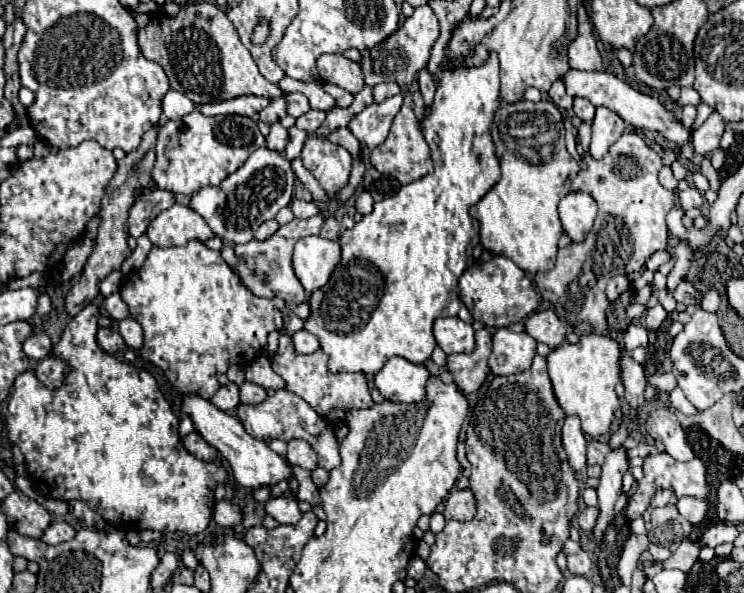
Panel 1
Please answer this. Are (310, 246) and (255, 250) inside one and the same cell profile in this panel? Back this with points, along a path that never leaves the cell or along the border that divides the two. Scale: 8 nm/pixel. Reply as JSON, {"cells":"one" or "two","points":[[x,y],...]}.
{"cells":"two","points":[[308,297],[292,267],[293,250],[295,244],[301,238],[320,234]]}

